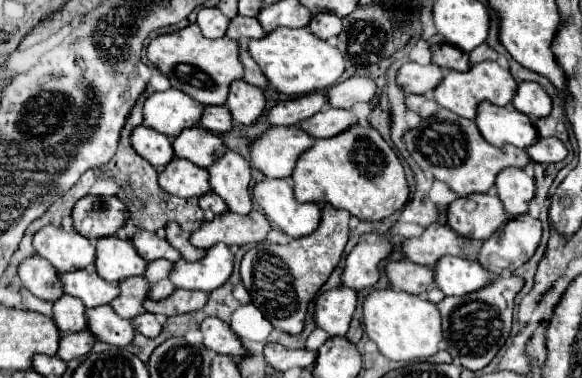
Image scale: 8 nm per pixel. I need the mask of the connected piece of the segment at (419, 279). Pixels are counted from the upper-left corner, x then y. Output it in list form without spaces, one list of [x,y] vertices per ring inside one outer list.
[[[408,258],[402,262],[390,262],[386,266],[386,274],[394,290],[410,294],[422,294],[434,284],[434,270],[428,266],[414,264]]]

